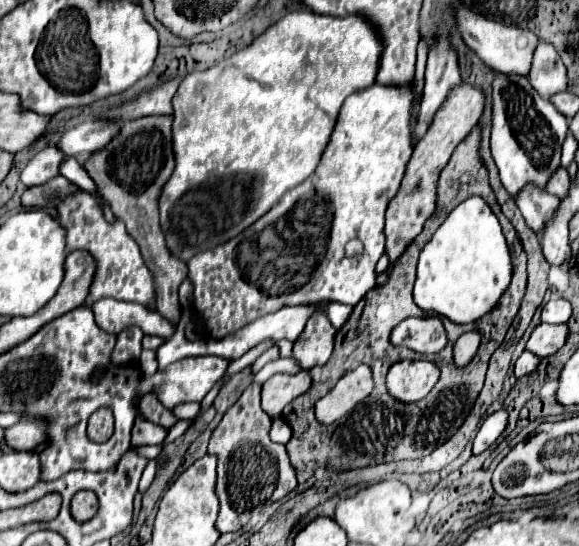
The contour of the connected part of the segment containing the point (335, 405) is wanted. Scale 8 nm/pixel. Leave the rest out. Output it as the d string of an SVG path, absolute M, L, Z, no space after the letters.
M360 365L358 369L346 373L324 399L316 401L318 421L324 425L338 421L348 411L352 411L354 405L366 399L372 389L374 389L374 379L368 365Z

